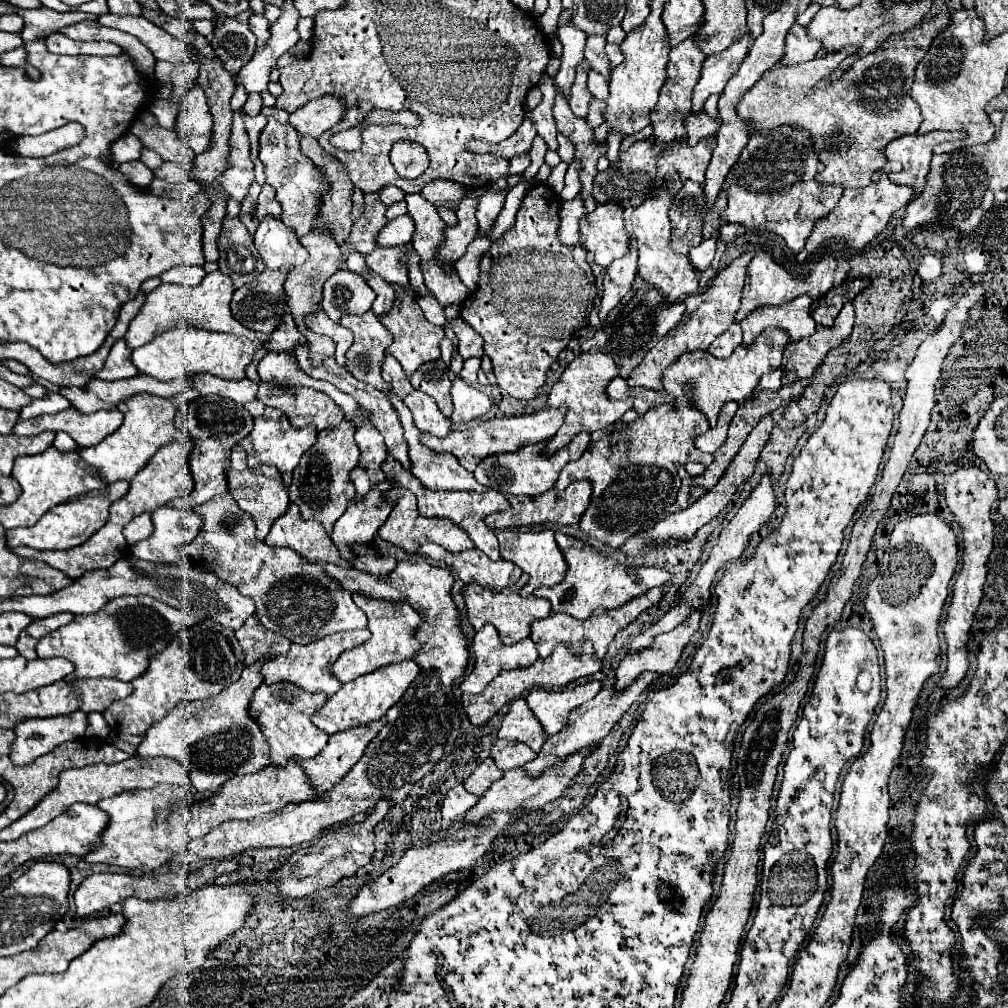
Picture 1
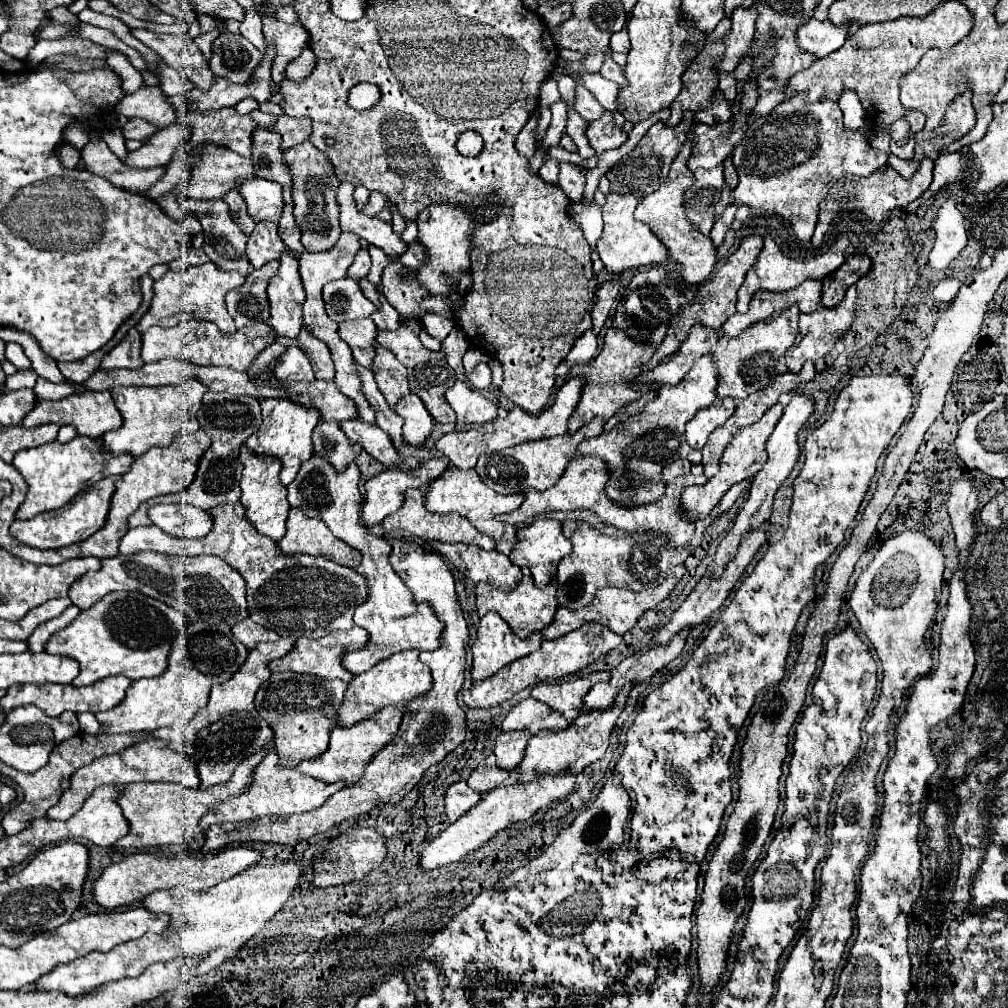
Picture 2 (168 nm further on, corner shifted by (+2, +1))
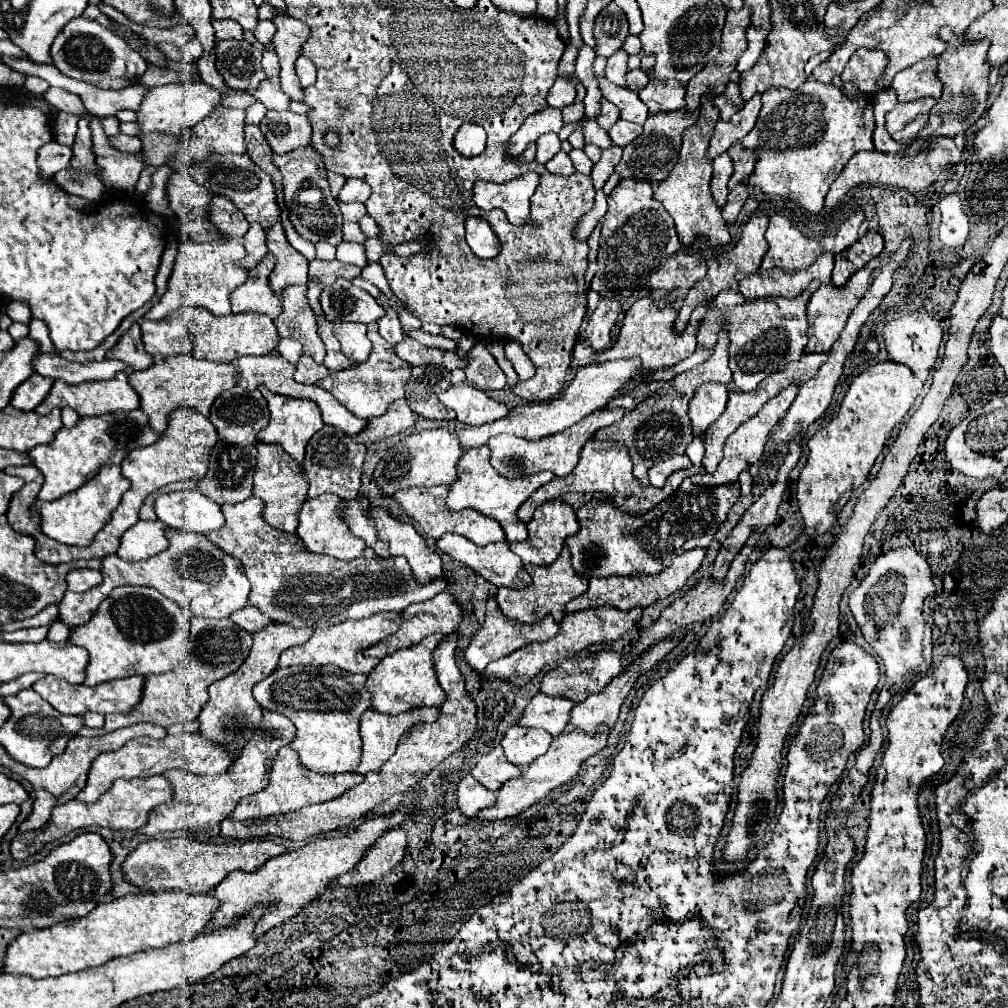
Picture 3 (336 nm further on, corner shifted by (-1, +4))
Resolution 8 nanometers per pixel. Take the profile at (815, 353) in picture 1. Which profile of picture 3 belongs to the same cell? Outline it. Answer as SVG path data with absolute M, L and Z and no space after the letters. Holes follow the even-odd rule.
M865 265L861 271L853 273L851 279L843 285L843 287L835 287L833 283L829 285L821 285L809 299L807 305L807 317L809 317L809 345L805 351L815 351L815 353L829 353L831 345L839 339L839 333L845 327L847 321L847 313L851 313L851 307L855 307L855 303L859 303L861 295L867 291L869 283L871 283L871 273L873 273L873 265Z

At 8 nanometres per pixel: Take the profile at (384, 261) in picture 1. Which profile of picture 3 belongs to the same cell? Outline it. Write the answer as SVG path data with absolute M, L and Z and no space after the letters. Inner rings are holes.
M315 259L309 263L309 281L317 281L323 287L329 287L331 283L337 281L337 277L343 279L355 279L361 273L361 267L355 265L341 265L337 259L335 261L321 261Z

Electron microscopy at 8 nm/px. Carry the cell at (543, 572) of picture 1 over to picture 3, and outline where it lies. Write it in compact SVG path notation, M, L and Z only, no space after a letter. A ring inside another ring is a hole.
M549 499L547 503L543 503L535 509L535 515L527 523L527 527L529 527L529 537L525 541L519 541L519 543L509 543L509 549L513 553L517 553L523 559L523 563L549 565L559 557L559 551L563 549L565 539L579 531L579 521L577 521L575 509L571 505L567 505L561 499Z

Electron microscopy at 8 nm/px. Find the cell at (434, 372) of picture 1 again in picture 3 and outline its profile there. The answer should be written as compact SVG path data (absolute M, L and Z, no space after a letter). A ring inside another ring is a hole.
M437 365L413 367L411 377L405 385L405 397L411 409L425 419L431 421L449 421L455 419L455 413L441 405L439 393L449 389L451 373Z

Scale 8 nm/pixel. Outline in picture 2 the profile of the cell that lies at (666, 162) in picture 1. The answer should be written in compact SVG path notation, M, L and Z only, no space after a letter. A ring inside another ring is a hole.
M724 122L724 124L718 124L718 126L704 126L704 124L694 124L690 130L688 130L688 138L692 138L692 154L690 154L690 158L688 158L688 168L694 172L696 168L704 168L704 170L710 170L710 168L714 168L714 166L718 166L718 164L722 164L724 162L724 158L734 150L734 146L740 142L740 138L742 138L742 132L746 130L746 128L742 128L742 130L736 130L736 132L732 132L732 134L728 134L728 128L730 128L730 122Z

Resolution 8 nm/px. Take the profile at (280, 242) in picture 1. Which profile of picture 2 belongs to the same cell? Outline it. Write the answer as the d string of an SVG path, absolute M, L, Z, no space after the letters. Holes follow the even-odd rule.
M258 222L254 232L248 236L246 254L254 268L260 268L272 260L280 260L284 250L286 246L278 236L278 226L272 222Z

